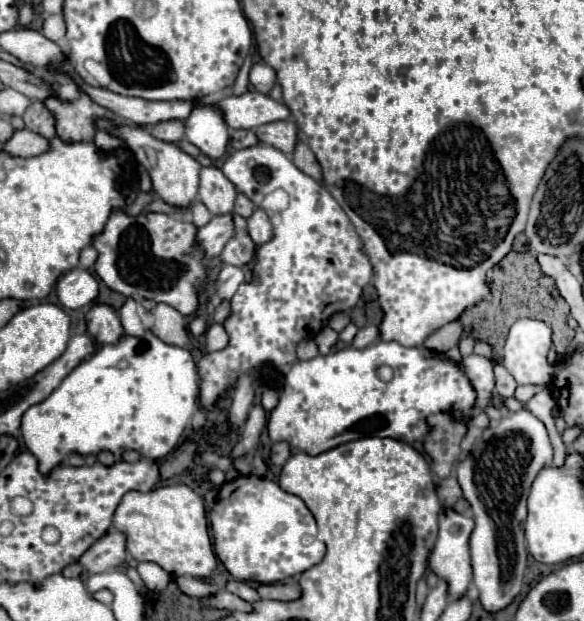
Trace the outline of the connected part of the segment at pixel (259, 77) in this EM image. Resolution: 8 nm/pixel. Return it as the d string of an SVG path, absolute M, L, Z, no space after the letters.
M256 63L250 71L250 83L260 91L260 93L270 93L270 89L276 83L276 71L266 65L266 63Z

